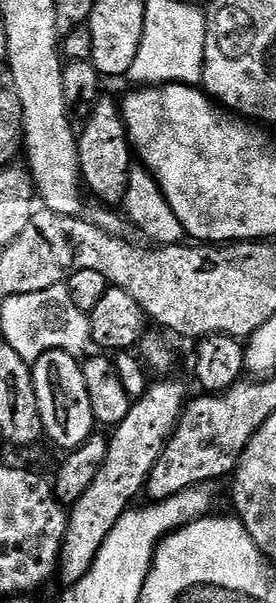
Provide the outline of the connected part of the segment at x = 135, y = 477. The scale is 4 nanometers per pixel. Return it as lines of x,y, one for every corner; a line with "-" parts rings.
162,379
159,385
151,384
141,398
130,406
128,415
113,426
106,442
106,458
96,471
95,478
68,513
66,537
62,540
60,577
67,587
77,584
93,564
101,544
127,509
131,508
137,493
141,494
146,479
166,441
174,432
174,424
182,413
188,394
174,381

